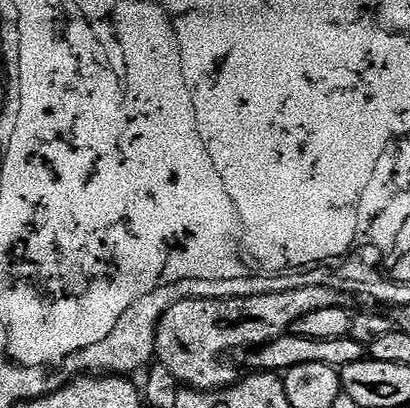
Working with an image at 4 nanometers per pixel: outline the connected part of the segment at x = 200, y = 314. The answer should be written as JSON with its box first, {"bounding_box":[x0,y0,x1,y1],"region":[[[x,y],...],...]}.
{"bounding_box":[156,284,345,390],"region":[[[322,284],[290,288],[262,295],[234,298],[184,298],[175,302],[156,325],[156,353],[159,365],[170,368],[181,387],[194,390],[225,390],[237,381],[238,373],[224,357],[231,350],[247,351],[264,346],[289,333],[302,316],[322,308],[344,306],[345,295]]]}

